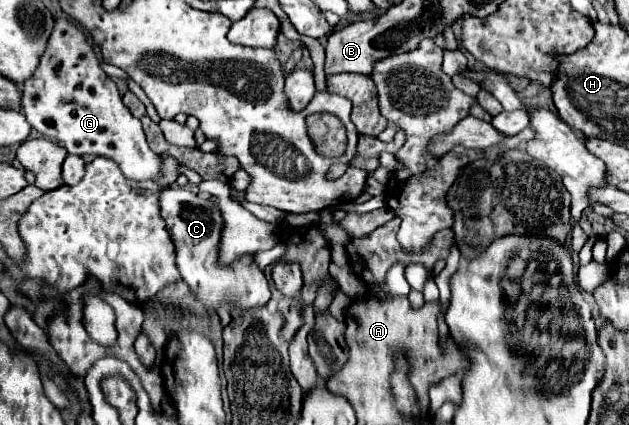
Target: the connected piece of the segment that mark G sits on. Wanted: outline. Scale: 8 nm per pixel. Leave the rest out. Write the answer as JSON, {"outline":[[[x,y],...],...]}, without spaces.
{"outline":[[[65,18],[55,20],[53,34],[47,44],[47,52],[41,56],[41,62],[35,70],[35,74],[27,80],[23,86],[23,114],[27,116],[27,122],[41,132],[43,136],[59,142],[69,154],[77,156],[107,156],[115,160],[121,168],[121,172],[133,180],[133,182],[143,182],[143,180],[159,180],[163,176],[161,170],[161,160],[155,152],[151,152],[141,122],[129,112],[129,108],[121,102],[121,96],[117,92],[115,82],[101,70],[99,60],[89,46],[85,34],[81,28]]]}

